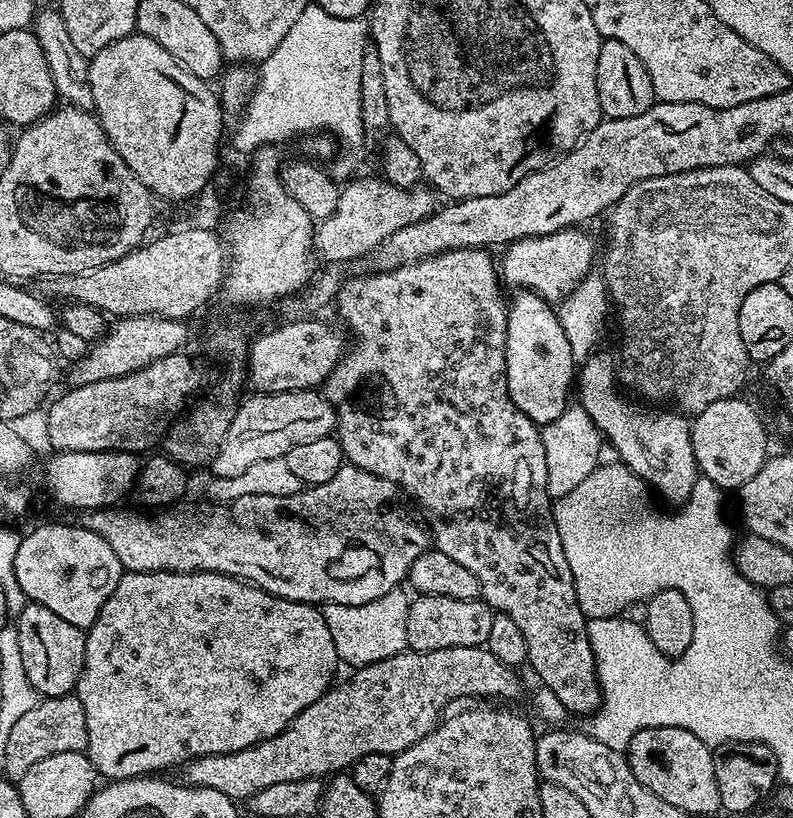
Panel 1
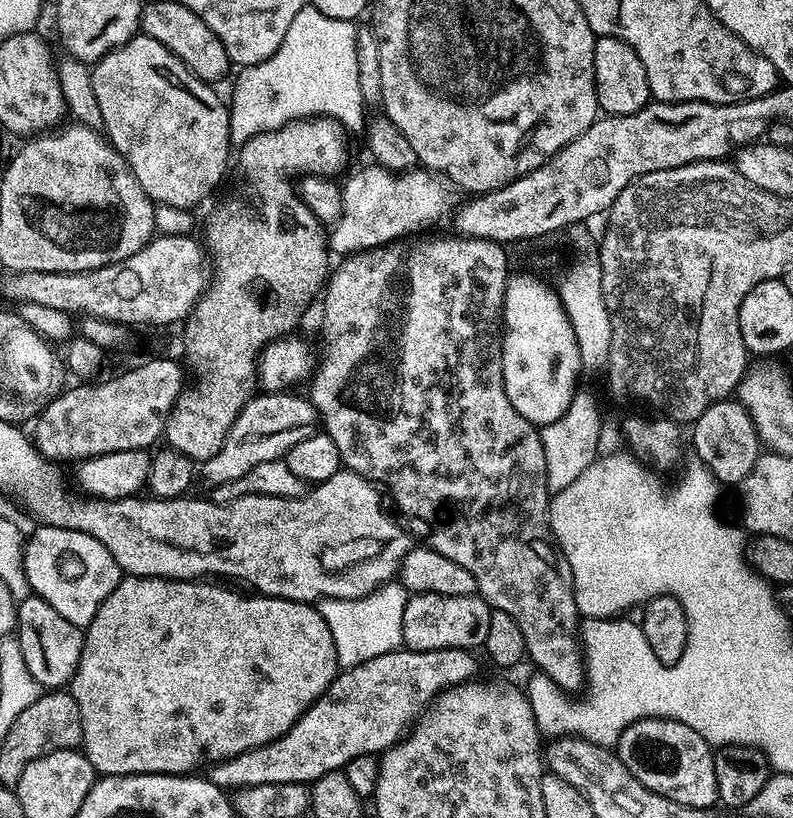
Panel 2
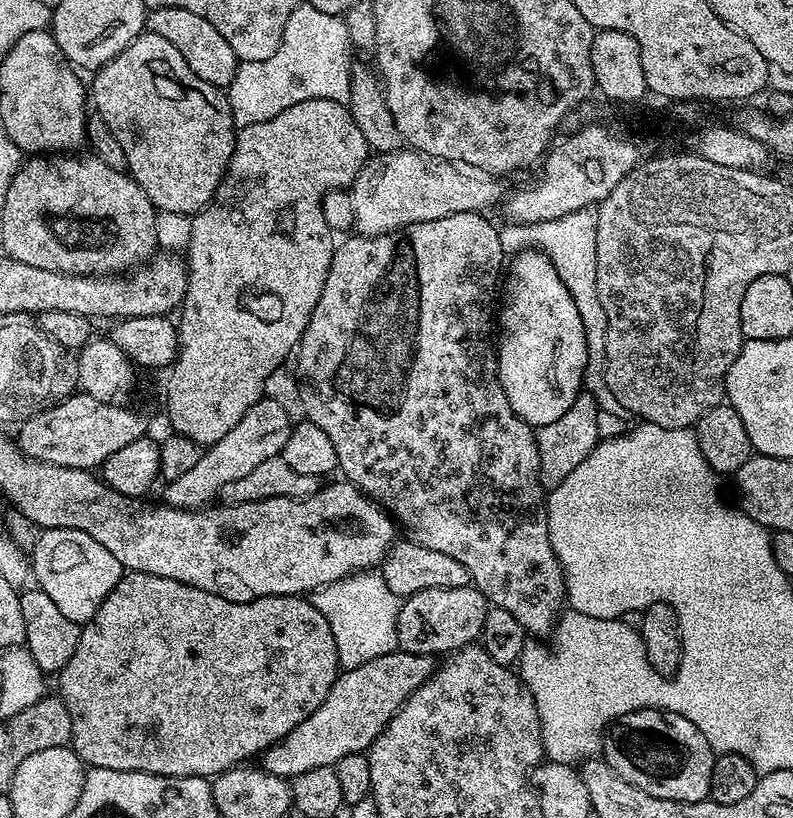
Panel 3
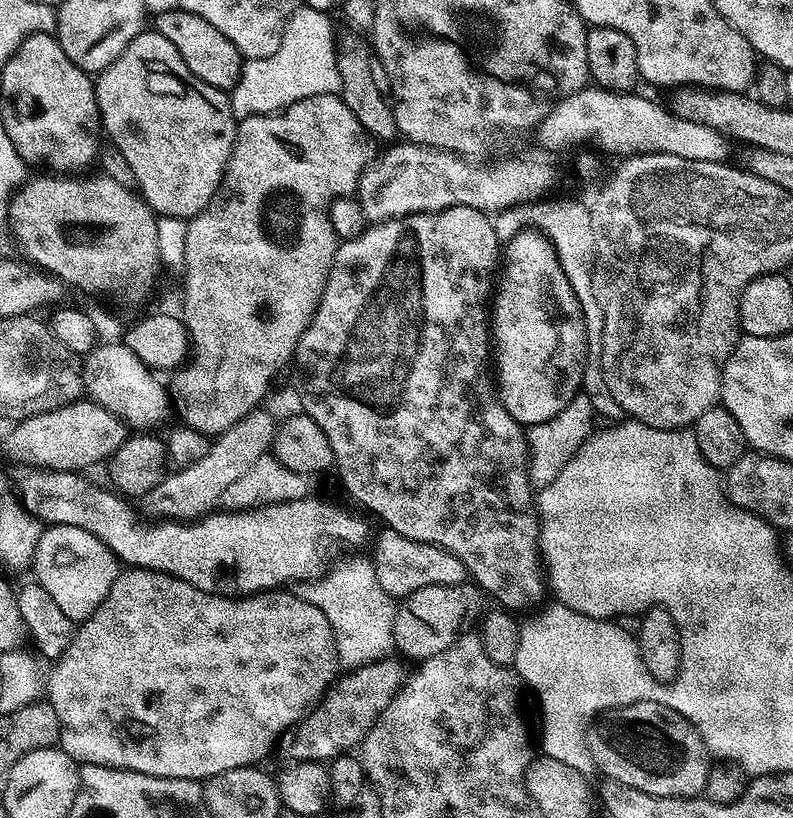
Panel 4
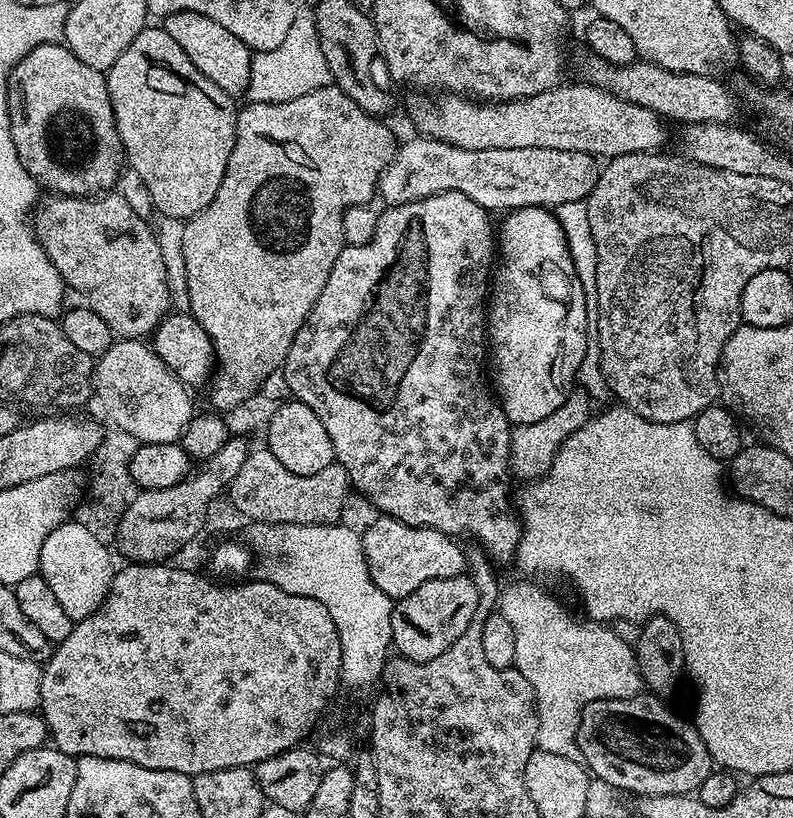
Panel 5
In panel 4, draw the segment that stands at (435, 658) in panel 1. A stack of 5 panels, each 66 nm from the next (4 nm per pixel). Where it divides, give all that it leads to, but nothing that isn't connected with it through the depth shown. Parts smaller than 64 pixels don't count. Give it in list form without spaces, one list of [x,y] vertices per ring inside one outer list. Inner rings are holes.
[[[396,658],[376,660],[361,668],[345,671],[328,689],[320,703],[296,725],[291,733],[292,745],[288,752],[293,761],[315,760],[331,762],[337,756],[355,749],[372,728],[372,723],[386,710],[396,691],[406,679],[406,668]]]

